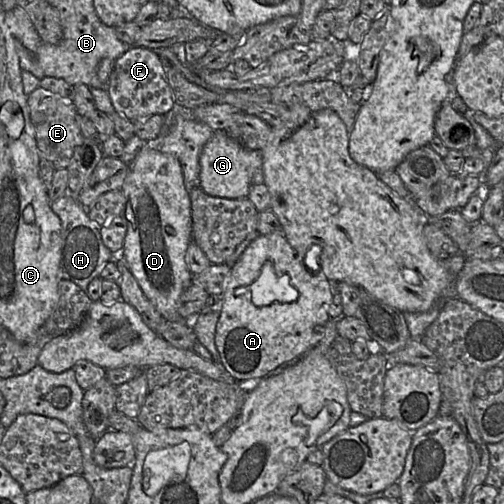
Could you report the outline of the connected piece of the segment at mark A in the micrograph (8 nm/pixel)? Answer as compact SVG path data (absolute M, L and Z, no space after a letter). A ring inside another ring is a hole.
M283 231L259 235L232 267L223 292L223 307L216 326L215 344L225 372L235 381L262 379L278 367L285 367L301 358L324 336L326 324L330 320L328 308L334 291L334 283L326 278L323 271L313 275L306 269ZM266 261L273 263L277 275L289 275L291 284L299 292L296 301L273 302L262 307L252 303L248 286L259 277ZM237 287L244 287L247 291L236 296Z

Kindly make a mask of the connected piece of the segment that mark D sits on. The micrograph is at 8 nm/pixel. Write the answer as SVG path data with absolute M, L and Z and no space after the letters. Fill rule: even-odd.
M146 143L129 165L121 192L124 195L122 216L127 220L127 232L122 254L144 295L155 306L163 319L186 322L179 314L180 298L193 283L193 275L186 263L186 252L192 241L192 217L189 190L184 183L182 166L174 156L160 152L153 144Z

